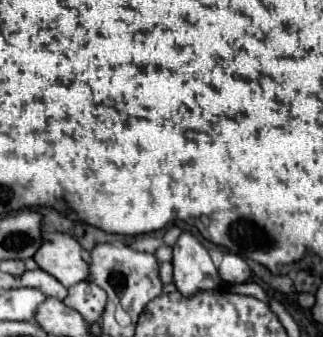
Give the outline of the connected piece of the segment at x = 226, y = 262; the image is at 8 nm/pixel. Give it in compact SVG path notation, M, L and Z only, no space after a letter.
M226 252L224 258L222 258L222 264L220 264L220 278L228 284L240 284L240 282L248 282L252 272L250 272L250 266L246 264L246 260L238 254L230 254Z

